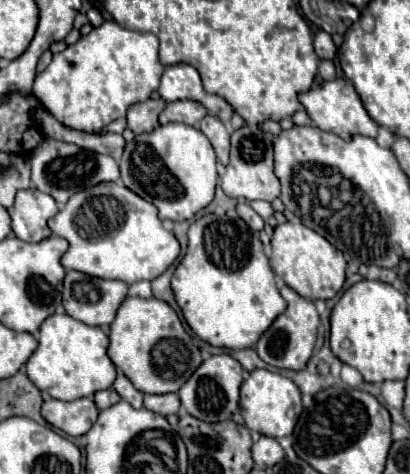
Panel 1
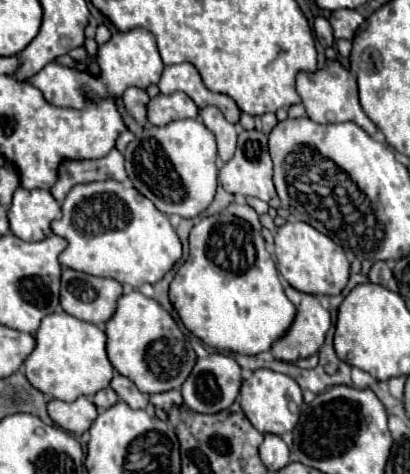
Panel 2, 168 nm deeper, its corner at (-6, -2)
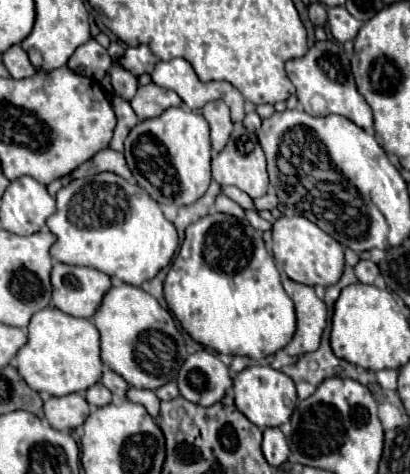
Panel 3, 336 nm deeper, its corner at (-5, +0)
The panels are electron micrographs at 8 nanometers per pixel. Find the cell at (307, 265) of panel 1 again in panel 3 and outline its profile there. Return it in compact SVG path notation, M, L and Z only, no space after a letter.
M281 216L279 220L275 220L271 232L273 232L275 262L293 282L307 286L319 284L323 288L339 282L345 266L343 248L335 238L325 234L319 226L315 226L303 216Z

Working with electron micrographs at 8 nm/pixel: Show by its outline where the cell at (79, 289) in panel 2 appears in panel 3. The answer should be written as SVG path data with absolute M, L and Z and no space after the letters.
M55 262L51 284L53 302L61 312L91 318L101 306L105 292L111 288L111 278L95 268L79 268Z

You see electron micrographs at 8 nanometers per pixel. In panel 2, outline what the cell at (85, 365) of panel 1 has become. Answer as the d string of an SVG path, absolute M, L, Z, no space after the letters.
M66 312L44 316L36 334L36 348L24 360L24 372L36 390L52 398L74 402L78 396L94 396L114 376L114 368L106 356L106 334L100 326Z

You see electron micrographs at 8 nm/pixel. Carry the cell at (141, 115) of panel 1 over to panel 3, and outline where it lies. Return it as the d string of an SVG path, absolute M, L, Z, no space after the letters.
M113 66L113 68L111 68L111 84L113 84L113 90L115 90L123 100L127 100L127 102L133 100L135 92L137 92L137 88L139 88L137 78L135 78L131 72L123 70L121 66Z

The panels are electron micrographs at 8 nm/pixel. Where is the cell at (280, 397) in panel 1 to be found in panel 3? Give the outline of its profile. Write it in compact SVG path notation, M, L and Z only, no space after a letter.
M251 364L243 372L239 372L233 380L233 390L235 390L235 406L259 428L277 428L289 422L295 410L297 400L295 382L281 370L271 368L269 364Z

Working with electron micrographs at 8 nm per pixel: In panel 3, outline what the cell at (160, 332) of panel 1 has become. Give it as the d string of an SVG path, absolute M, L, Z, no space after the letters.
M131 284L111 288L95 312L93 322L101 334L103 364L121 374L129 386L155 390L177 380L177 372L187 358L185 340L177 330L173 316L161 308L151 294Z

